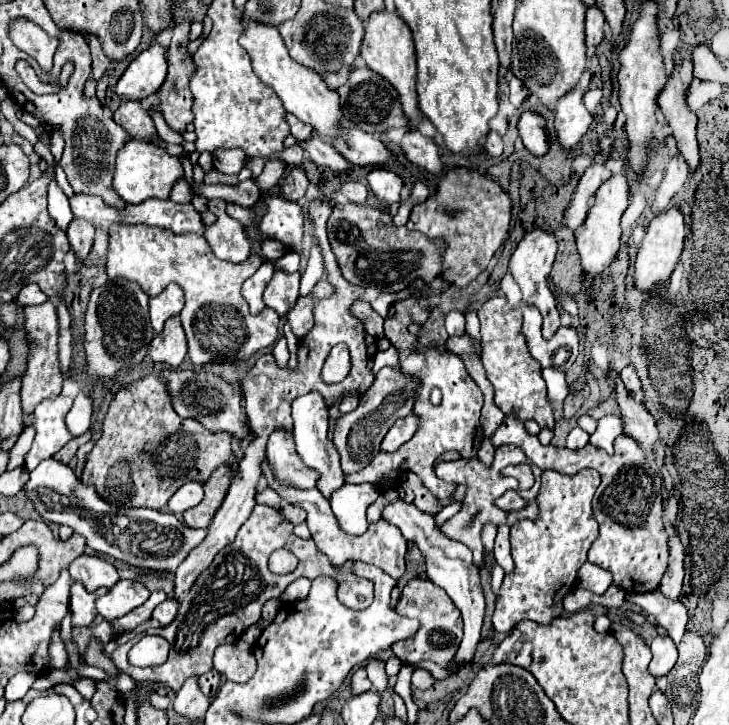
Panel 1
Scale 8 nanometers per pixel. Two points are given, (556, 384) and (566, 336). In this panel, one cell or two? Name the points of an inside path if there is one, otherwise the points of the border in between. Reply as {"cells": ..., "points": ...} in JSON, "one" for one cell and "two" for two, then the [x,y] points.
{"cells":"two","points":[[542,368],[553,368],[554,370],[562,371],[566,374]]}

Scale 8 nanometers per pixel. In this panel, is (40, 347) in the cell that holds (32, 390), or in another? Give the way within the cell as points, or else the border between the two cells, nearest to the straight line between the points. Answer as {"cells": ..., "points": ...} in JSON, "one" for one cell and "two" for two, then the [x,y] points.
{"cells":"one","points":[[33,369]]}

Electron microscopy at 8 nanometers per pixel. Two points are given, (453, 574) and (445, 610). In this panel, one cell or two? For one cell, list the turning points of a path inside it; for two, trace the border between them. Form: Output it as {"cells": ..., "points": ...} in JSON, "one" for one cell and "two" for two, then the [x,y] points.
{"cells":"two","points":[[426,578],[429,578],[440,588],[443,588],[453,600],[453,603],[459,608],[464,621],[464,631]]}

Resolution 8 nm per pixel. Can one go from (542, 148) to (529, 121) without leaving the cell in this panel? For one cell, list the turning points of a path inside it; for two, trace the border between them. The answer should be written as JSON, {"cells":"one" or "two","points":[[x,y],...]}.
{"cells":"one","points":[[527,136]]}

